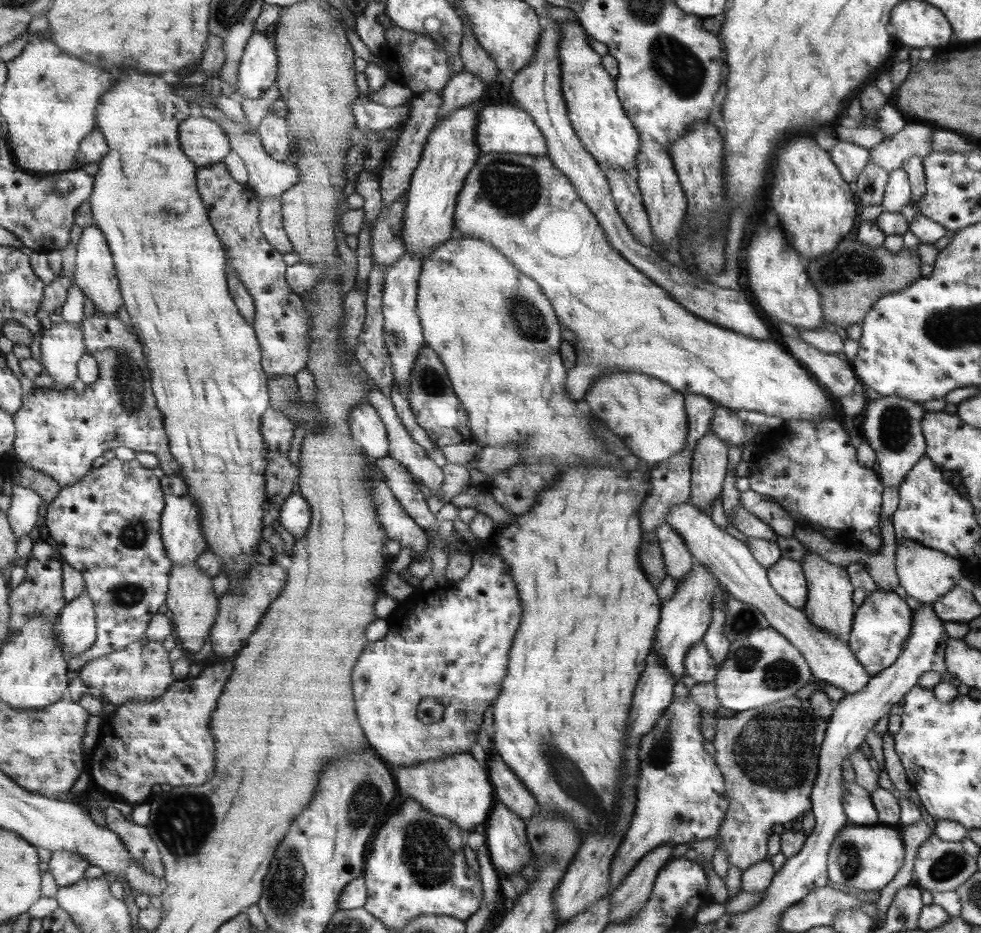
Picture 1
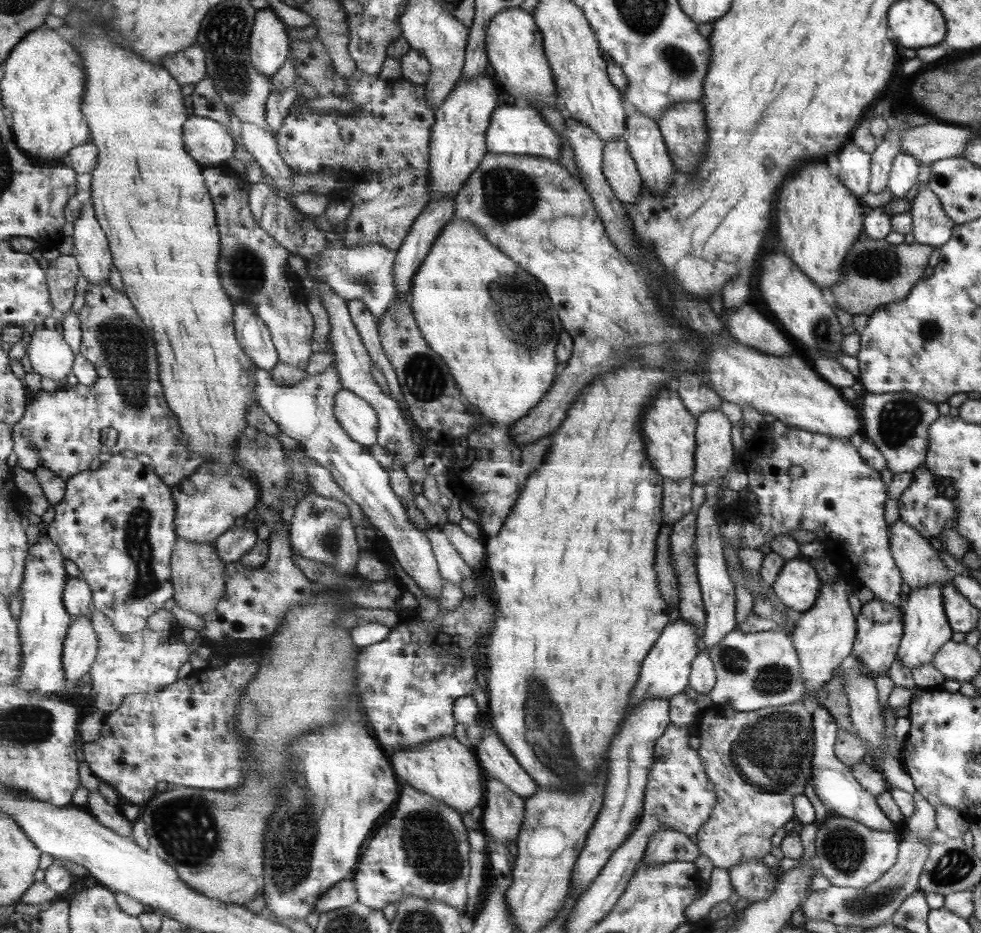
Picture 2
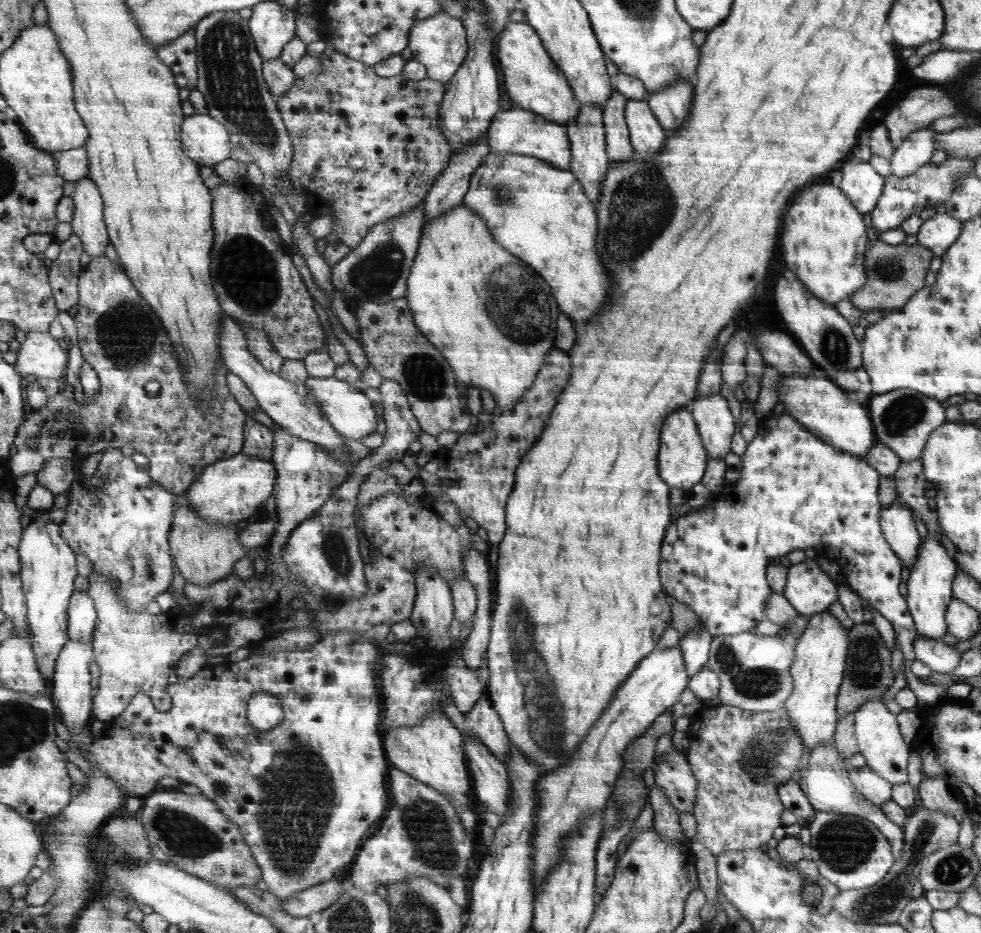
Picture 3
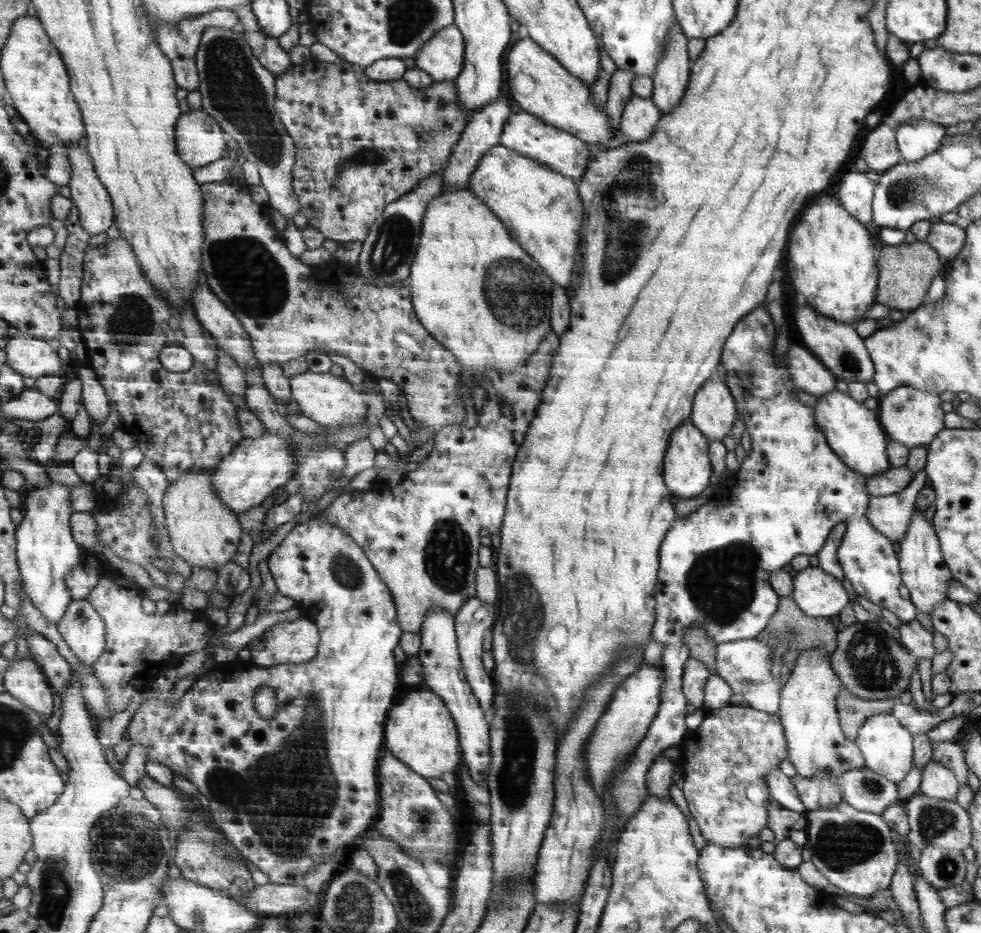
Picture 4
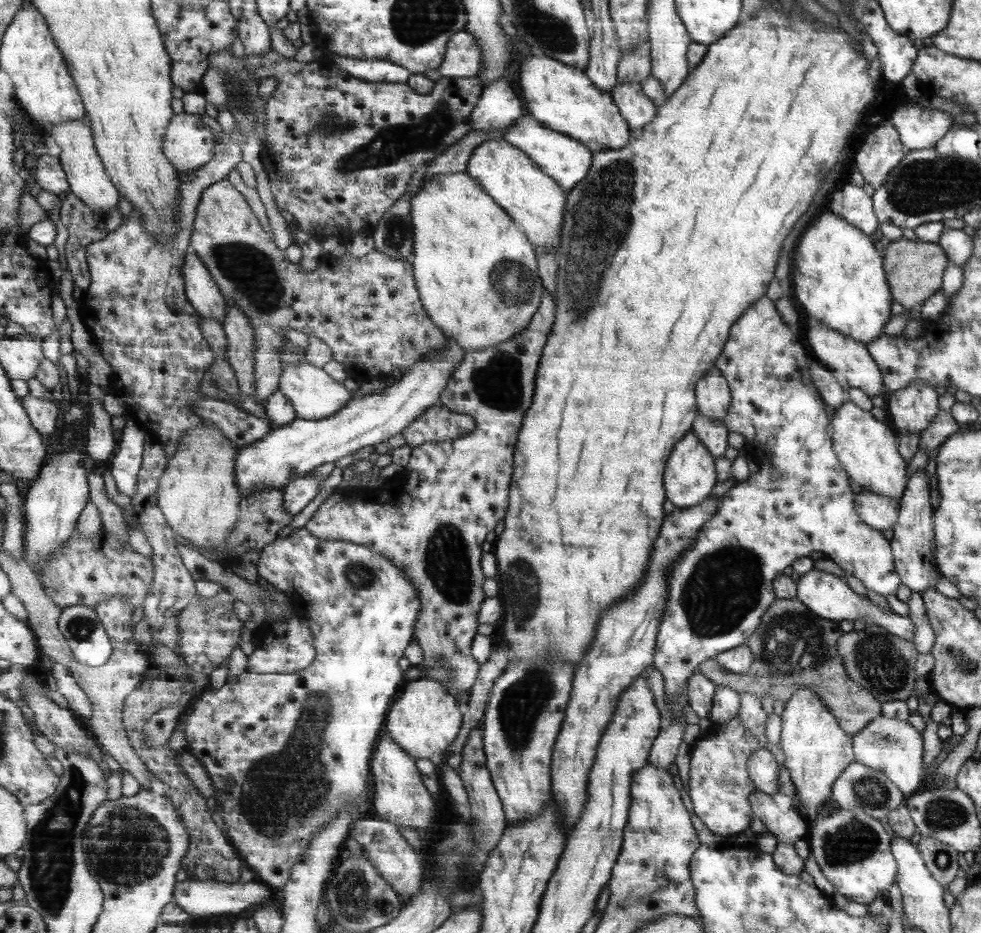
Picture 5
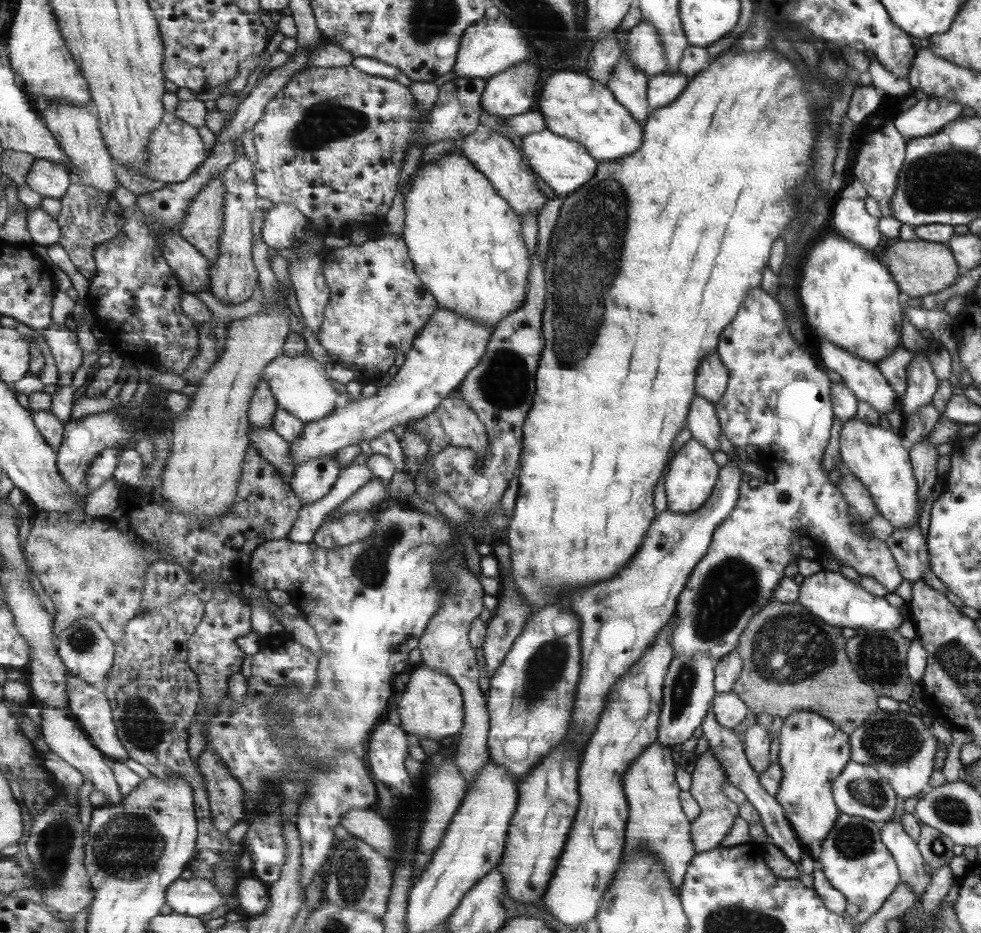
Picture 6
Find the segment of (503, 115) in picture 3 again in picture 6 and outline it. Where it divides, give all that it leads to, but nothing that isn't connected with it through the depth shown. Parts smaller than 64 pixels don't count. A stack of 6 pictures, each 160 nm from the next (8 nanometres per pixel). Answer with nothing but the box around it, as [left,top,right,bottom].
[522,129,598,196]

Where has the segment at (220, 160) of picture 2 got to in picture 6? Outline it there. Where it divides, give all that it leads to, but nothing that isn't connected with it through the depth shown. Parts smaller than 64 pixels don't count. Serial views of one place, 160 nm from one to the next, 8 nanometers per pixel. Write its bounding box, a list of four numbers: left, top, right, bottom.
[145,112,208,184]

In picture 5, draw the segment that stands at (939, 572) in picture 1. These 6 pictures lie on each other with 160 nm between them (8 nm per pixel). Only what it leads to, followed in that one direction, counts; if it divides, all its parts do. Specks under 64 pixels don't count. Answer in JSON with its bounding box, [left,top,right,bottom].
[854,491,900,531]

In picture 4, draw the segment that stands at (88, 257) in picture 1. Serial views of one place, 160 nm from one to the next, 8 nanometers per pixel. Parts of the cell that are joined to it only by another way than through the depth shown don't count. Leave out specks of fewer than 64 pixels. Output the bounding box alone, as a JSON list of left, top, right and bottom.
[66,141,116,236]

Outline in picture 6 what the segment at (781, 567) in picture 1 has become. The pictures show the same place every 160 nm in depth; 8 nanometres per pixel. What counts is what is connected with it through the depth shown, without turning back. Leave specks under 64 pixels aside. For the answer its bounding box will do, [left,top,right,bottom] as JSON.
[798,570,904,632]

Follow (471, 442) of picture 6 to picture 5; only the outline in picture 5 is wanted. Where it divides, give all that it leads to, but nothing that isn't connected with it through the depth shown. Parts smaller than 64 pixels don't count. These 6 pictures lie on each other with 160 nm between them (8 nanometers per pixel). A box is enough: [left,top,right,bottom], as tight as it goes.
[402,404,478,449]

